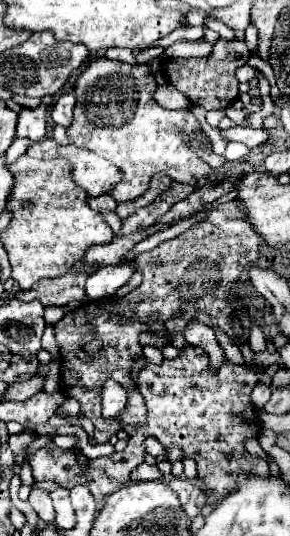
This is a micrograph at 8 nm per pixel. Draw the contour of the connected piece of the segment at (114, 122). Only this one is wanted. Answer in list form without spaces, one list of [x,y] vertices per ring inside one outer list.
[[[107,57],[95,59],[77,79],[77,105],[67,135],[73,145],[97,153],[121,171],[119,185],[109,191],[115,201],[131,201],[143,195],[153,173],[165,173],[175,181],[187,183],[193,177],[203,179],[213,171],[189,151],[187,141],[199,141],[205,149],[211,149],[209,139],[195,135],[199,123],[193,113],[187,109],[169,111],[157,105],[153,99],[155,87],[157,83],[149,67],[127,65]]]

